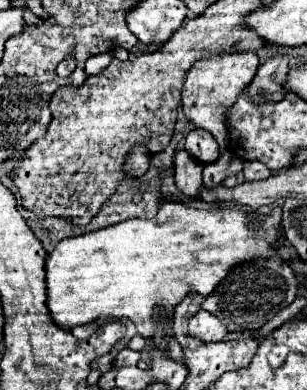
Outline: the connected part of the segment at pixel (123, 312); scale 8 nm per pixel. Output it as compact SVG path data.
M168 202L158 205L156 218L142 220L132 218L90 234L82 234L76 238L66 238L58 242L52 254L46 260L46 286L48 286L48 310L54 322L66 330L88 324L98 316L114 316L114 318L130 318L136 324L136 330L142 338L152 340L156 334L154 326L154 308L158 314L166 316L168 324L164 328L166 336L166 350L174 362L184 360L184 352L174 338L172 330L172 316L174 308L188 296L188 294L202 294L208 296L216 286L232 272L232 268L252 262L256 258L272 258L282 242L280 225L283 211L274 208L264 220L258 220L254 212L232 208L192 208L180 202Z

